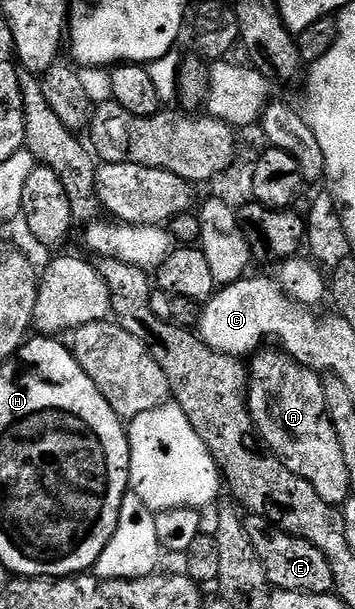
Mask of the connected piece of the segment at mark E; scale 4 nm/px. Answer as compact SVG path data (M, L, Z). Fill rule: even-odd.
M248 516L242 526L256 560L265 571L268 586L284 593L332 592L335 580L332 578L329 563L311 543L281 531L266 517Z

